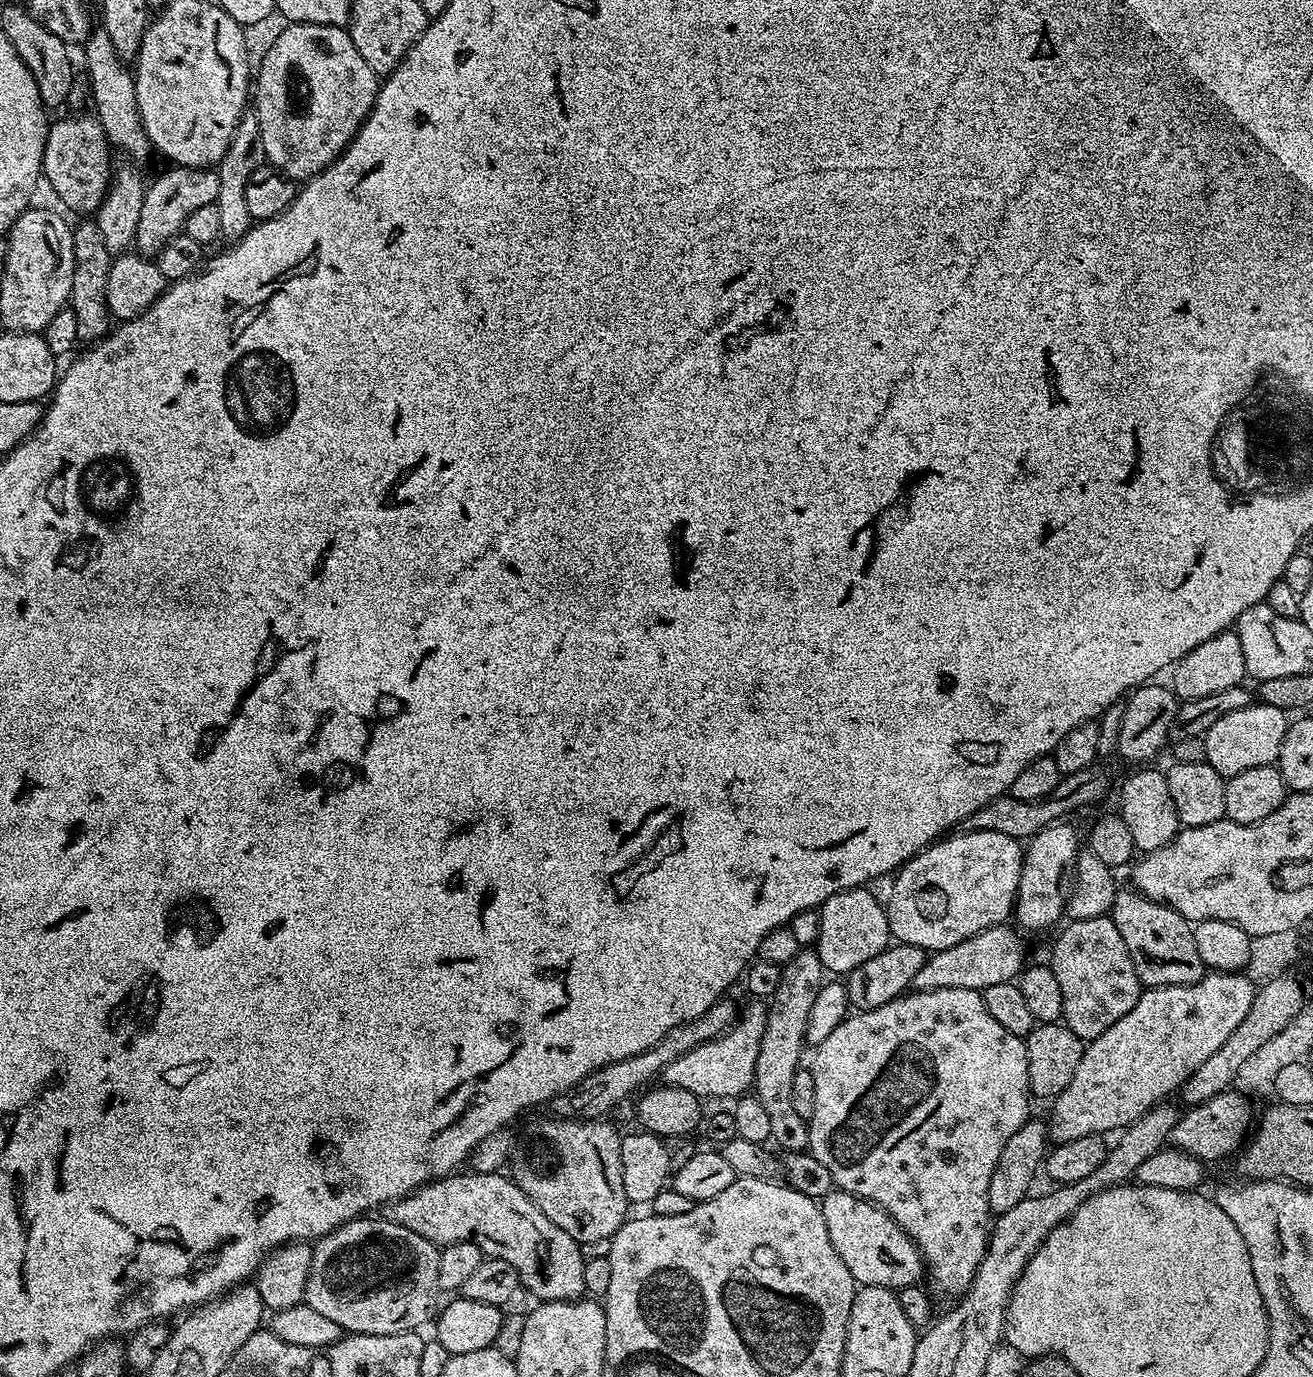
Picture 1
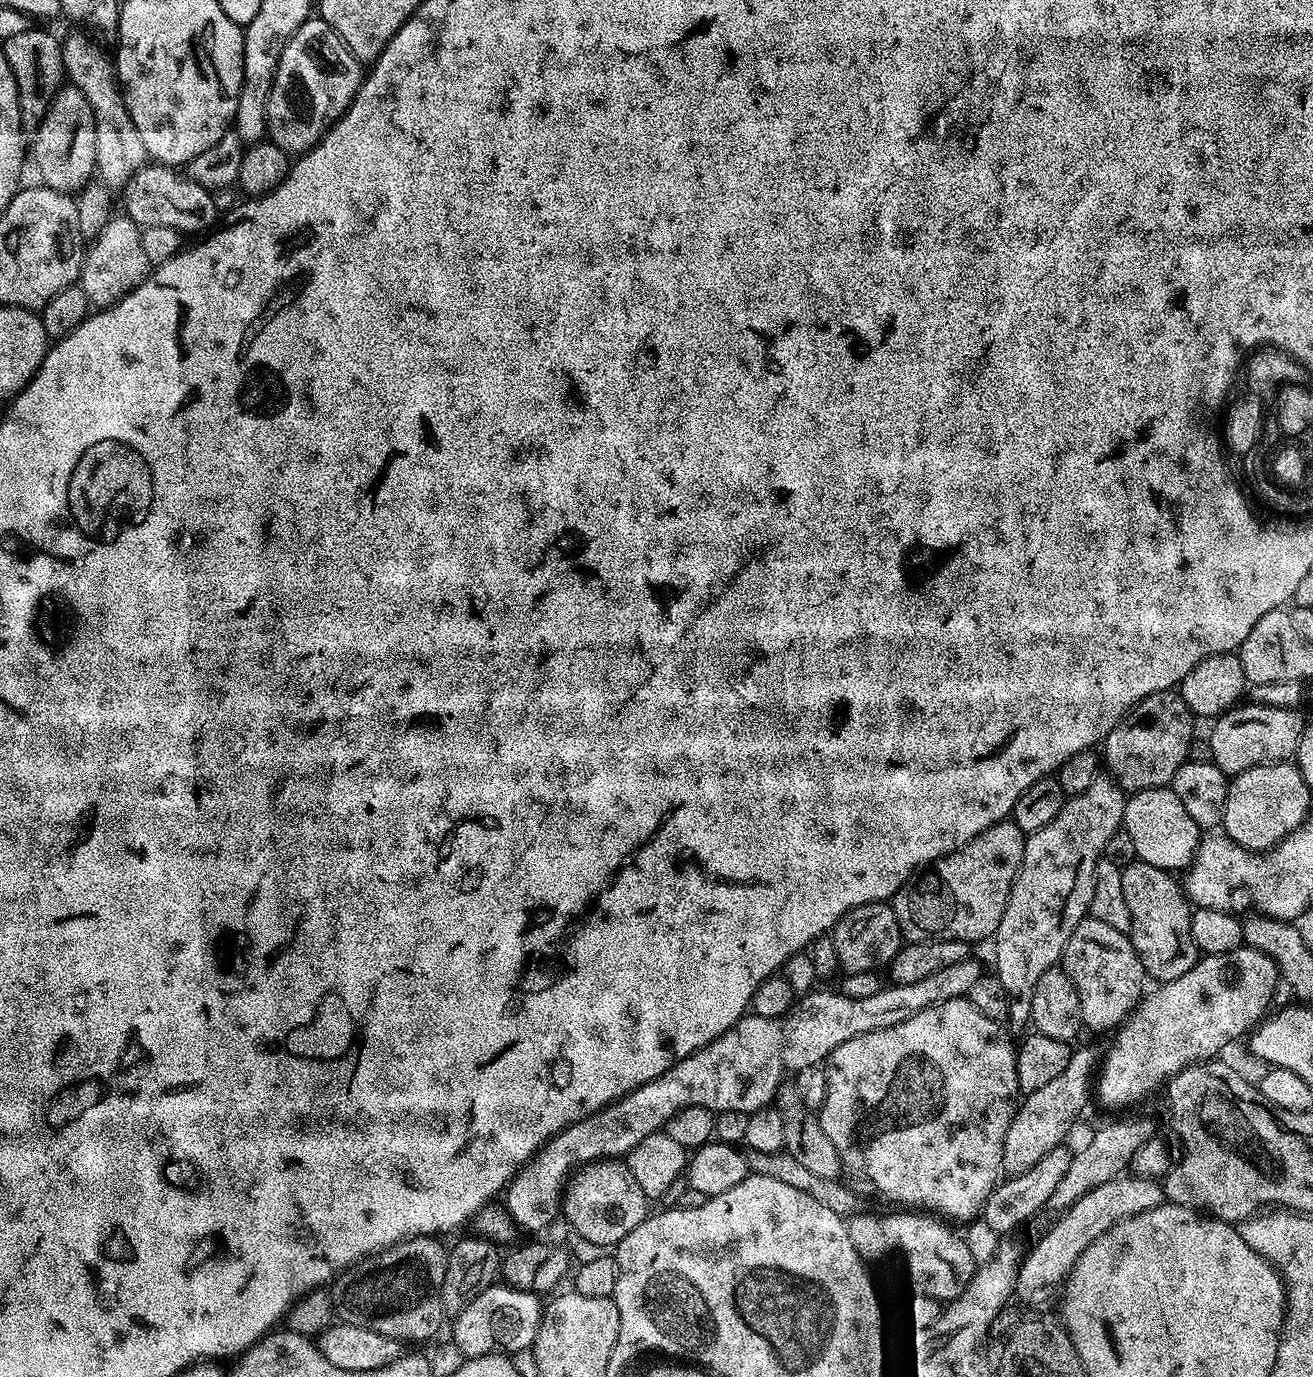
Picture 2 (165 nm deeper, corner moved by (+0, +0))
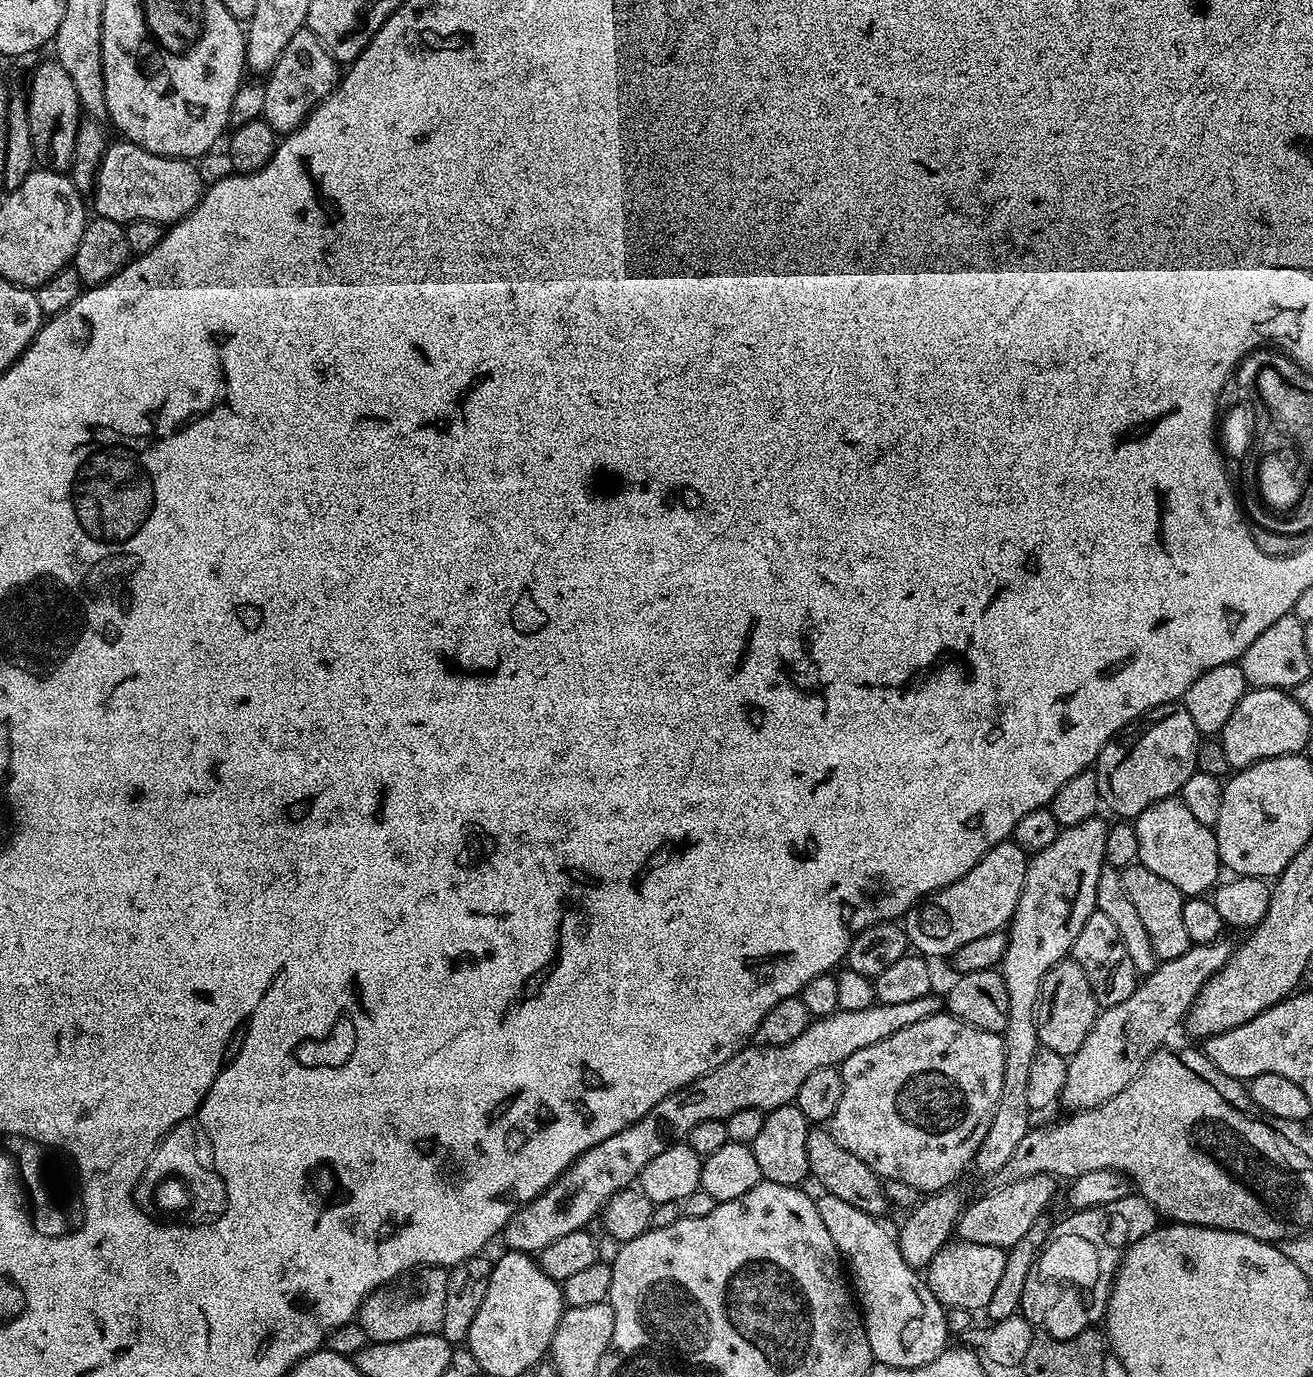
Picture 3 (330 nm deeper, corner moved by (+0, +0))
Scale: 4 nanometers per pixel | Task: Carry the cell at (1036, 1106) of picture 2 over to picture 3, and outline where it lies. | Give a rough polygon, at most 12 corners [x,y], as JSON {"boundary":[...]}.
{"boundary":[[1232,957],[1161,960],[1068,1060],[1068,1110],[1122,1094]]}

